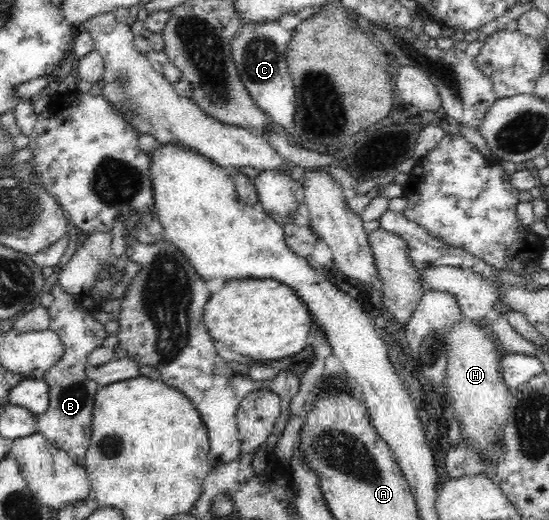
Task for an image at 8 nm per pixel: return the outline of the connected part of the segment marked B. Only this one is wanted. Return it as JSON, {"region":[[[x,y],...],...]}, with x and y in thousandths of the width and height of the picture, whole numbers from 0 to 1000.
{"region":[[[100,537],[89,542],[87,550],[93,567],[97,569],[95,585],[86,592],[87,604],[91,606],[91,633],[95,633],[113,656],[117,663],[117,681],[113,688],[95,704],[95,710],[87,712],[82,721],[82,735],[91,746],[91,777],[87,787],[67,800],[67,823],[69,833],[77,835],[95,856],[102,856],[117,869],[129,877],[131,888],[140,894],[153,894],[162,852],[166,846],[166,819],[169,806],[169,790],[173,785],[175,758],[180,750],[180,738],[171,731],[162,731],[158,723],[158,706],[162,704],[158,685],[180,665],[186,665],[186,658],[197,646],[189,633],[189,623],[180,619],[166,600],[164,594],[153,596],[148,587],[148,577],[155,571],[149,569],[146,575],[131,569],[131,565],[117,560],[113,550],[106,548]]]}

